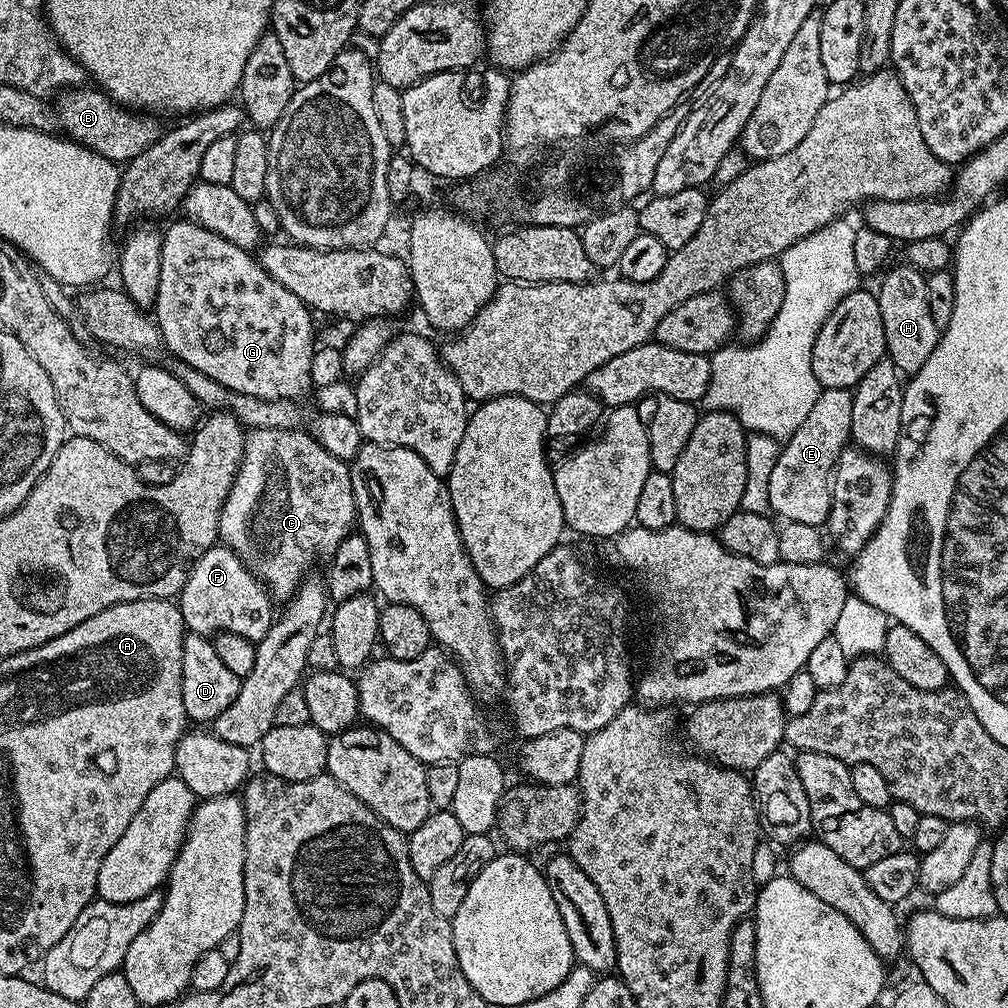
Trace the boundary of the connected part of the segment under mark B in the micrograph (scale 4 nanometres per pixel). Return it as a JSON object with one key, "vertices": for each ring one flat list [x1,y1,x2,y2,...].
{"vertices":[[88,87,69,88,59,93,54,100,59,131,73,144,80,144,94,154,114,161,117,166,124,166,158,142,162,135,162,127,156,121,159,119,129,110,117,104,103,91]]}

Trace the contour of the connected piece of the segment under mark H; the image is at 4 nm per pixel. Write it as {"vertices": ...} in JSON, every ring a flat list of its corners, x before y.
{"vertices":[[901,262,897,268,890,268,883,273,884,281,881,282,876,292,876,301,882,310,882,326,886,330,886,346,888,347,886,356,894,362,894,366,901,374,911,378,918,370,922,370,922,366,926,366,926,358,934,354,942,329,934,326,934,318,930,315,930,302,926,302,927,275,919,272,907,262]]}

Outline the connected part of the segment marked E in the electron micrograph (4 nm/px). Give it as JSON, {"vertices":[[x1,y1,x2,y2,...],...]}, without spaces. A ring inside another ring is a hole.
{"vertices":[[825,388,818,394,818,402,814,402,806,422,802,422,802,426,798,426,798,430,783,441,769,482,769,506,781,521,806,522,806,526,815,528,827,525,832,501,832,473,836,470,838,458,849,447,852,439,851,413,852,392,849,389]]}

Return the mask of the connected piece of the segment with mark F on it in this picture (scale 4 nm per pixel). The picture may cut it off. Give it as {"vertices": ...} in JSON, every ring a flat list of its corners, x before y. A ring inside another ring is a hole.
{"vertices":[[208,548,192,564,178,597,184,627,199,636,215,637,218,632,242,634,242,638,259,642,266,638,274,619,274,601,264,583,230,549]]}

